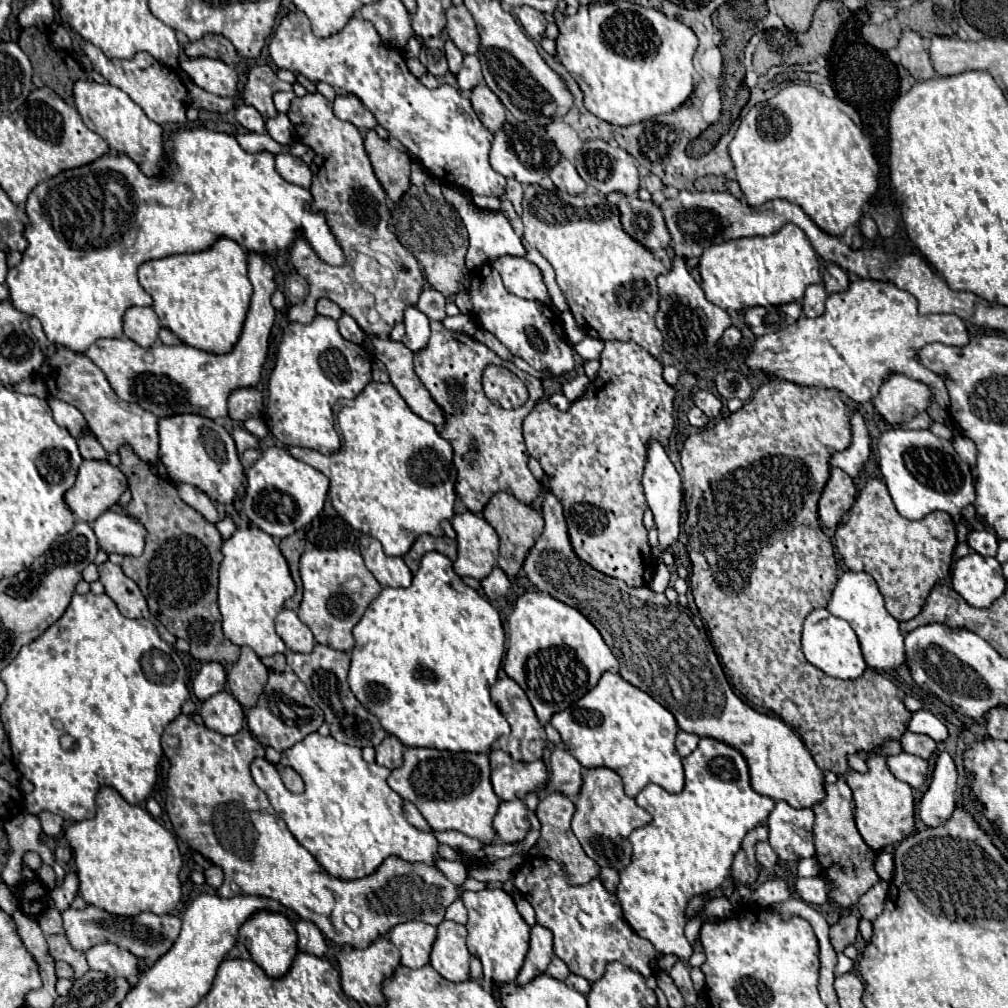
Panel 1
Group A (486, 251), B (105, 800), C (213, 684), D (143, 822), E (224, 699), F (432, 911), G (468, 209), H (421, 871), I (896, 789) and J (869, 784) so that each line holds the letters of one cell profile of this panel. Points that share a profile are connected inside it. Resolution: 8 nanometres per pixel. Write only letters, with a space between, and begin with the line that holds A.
A G
B D
C
E
F H
I J

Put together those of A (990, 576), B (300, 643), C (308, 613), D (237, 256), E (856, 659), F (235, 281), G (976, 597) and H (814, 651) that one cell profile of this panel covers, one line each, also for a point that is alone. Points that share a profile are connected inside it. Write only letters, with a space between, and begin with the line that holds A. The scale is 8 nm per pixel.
A G
B
C
D F
E H

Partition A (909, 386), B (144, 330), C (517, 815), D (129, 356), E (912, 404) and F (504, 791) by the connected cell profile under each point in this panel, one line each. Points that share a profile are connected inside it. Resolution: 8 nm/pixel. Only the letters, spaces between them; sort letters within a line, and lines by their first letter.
A E
B
C
D
F

